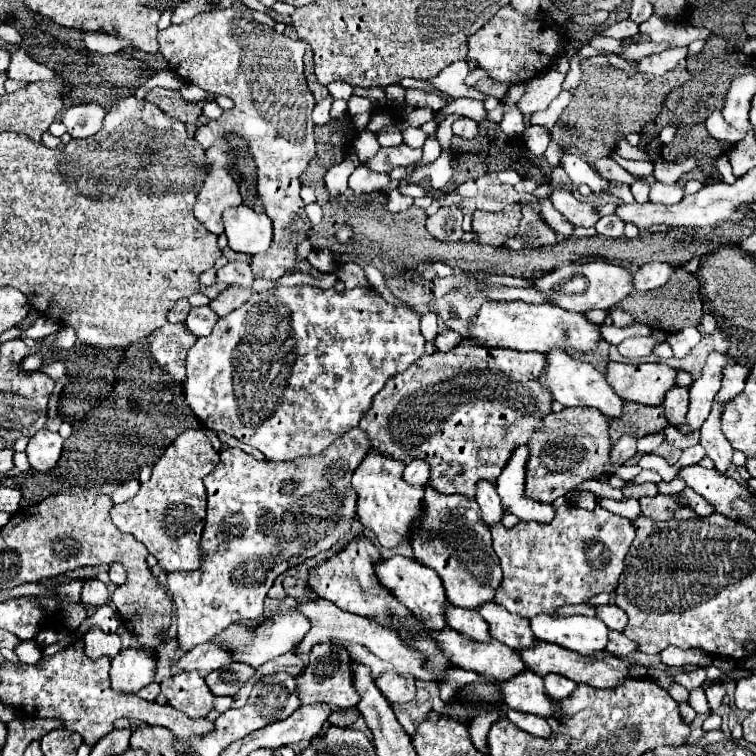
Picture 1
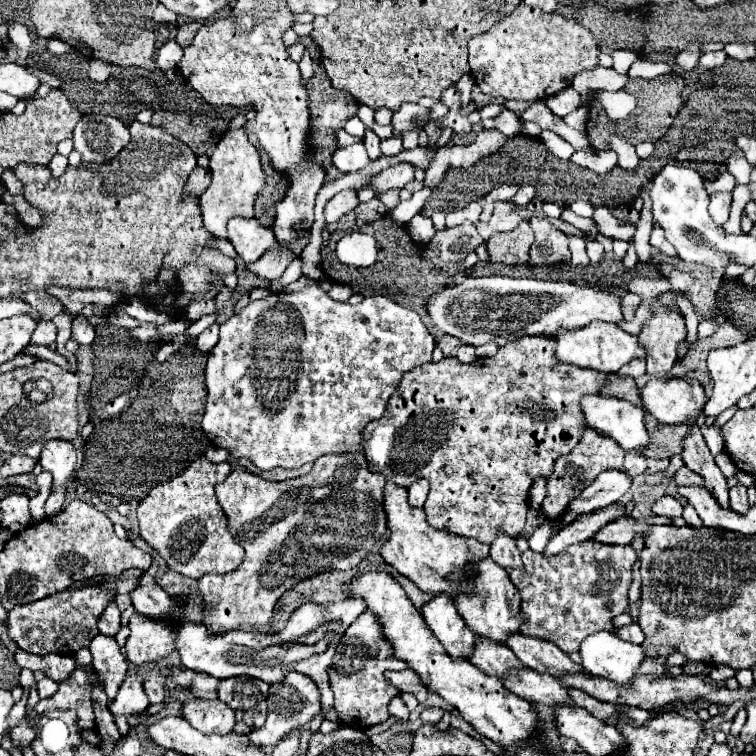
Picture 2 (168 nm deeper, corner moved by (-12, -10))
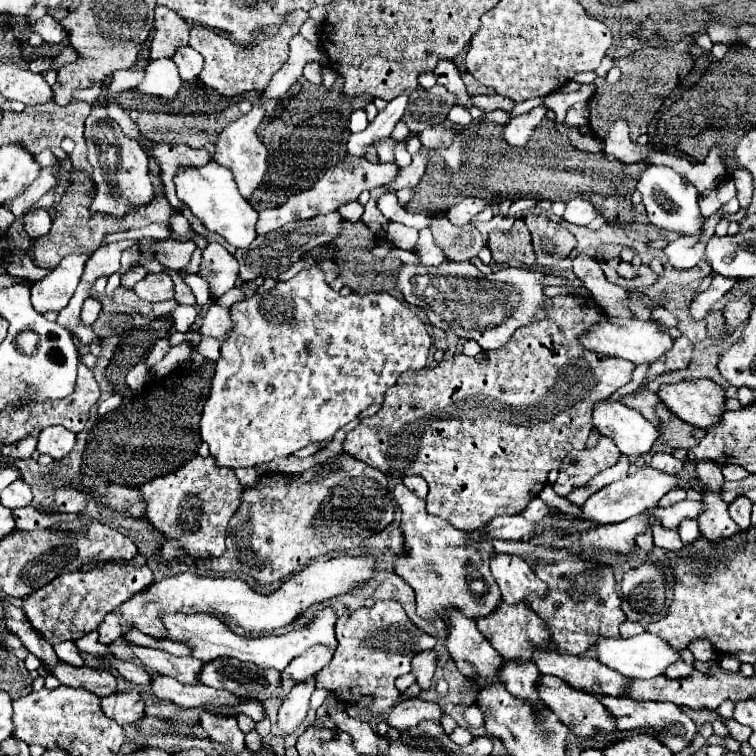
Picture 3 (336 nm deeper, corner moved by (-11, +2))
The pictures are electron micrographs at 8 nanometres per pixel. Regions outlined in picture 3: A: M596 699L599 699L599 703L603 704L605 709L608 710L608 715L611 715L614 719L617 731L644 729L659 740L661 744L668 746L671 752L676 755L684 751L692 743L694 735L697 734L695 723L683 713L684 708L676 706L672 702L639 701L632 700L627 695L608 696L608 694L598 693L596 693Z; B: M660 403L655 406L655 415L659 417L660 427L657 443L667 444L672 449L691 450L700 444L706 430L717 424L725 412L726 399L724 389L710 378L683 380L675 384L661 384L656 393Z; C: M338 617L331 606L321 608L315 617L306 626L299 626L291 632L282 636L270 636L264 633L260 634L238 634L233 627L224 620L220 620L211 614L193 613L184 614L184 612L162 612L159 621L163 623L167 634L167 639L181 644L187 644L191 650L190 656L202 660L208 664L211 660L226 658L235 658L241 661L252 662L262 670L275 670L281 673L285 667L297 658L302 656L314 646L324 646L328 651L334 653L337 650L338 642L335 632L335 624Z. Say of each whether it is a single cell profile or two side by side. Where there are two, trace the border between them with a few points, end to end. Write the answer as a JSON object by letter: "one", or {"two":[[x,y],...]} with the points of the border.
{"A":"one","B":{"two":[[659,403],[681,419],[705,430]]},"C":"one"}

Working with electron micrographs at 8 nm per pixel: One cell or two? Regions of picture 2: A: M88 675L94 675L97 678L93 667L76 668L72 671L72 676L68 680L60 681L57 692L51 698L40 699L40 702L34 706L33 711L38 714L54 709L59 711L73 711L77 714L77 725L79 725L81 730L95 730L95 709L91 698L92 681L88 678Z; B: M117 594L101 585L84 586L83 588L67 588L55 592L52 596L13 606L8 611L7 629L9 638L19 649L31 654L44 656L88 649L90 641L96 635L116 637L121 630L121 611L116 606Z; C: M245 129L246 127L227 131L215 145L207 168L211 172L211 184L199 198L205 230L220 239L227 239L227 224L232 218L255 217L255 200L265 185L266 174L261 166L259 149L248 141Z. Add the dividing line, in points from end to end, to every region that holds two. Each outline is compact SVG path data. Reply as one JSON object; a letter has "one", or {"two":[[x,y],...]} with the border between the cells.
{"A":"one","B":{"two":[[114,602],[112,601],[97,619],[96,625],[99,632]]},"C":"one"}

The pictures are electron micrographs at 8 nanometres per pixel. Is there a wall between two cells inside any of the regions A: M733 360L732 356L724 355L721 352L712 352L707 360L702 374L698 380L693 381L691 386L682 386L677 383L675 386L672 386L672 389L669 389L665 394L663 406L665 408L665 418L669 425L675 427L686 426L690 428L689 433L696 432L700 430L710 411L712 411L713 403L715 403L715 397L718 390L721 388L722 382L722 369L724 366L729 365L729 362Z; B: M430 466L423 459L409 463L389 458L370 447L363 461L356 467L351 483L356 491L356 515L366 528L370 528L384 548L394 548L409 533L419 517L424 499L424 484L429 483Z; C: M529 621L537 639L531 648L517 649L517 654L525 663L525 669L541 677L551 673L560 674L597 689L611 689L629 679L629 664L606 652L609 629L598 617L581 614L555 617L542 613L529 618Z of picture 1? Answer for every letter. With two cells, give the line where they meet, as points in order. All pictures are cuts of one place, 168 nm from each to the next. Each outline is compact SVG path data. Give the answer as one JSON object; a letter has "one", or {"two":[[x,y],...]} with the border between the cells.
{"A":{"two":[[689,387],[688,406],[685,413],[686,425]]},"B":{"two":[[407,463],[403,469],[402,477],[409,484],[418,484],[422,487]]},"C":{"two":[[537,639],[556,643],[561,647],[585,656],[589,656],[600,649],[605,649]]}}

